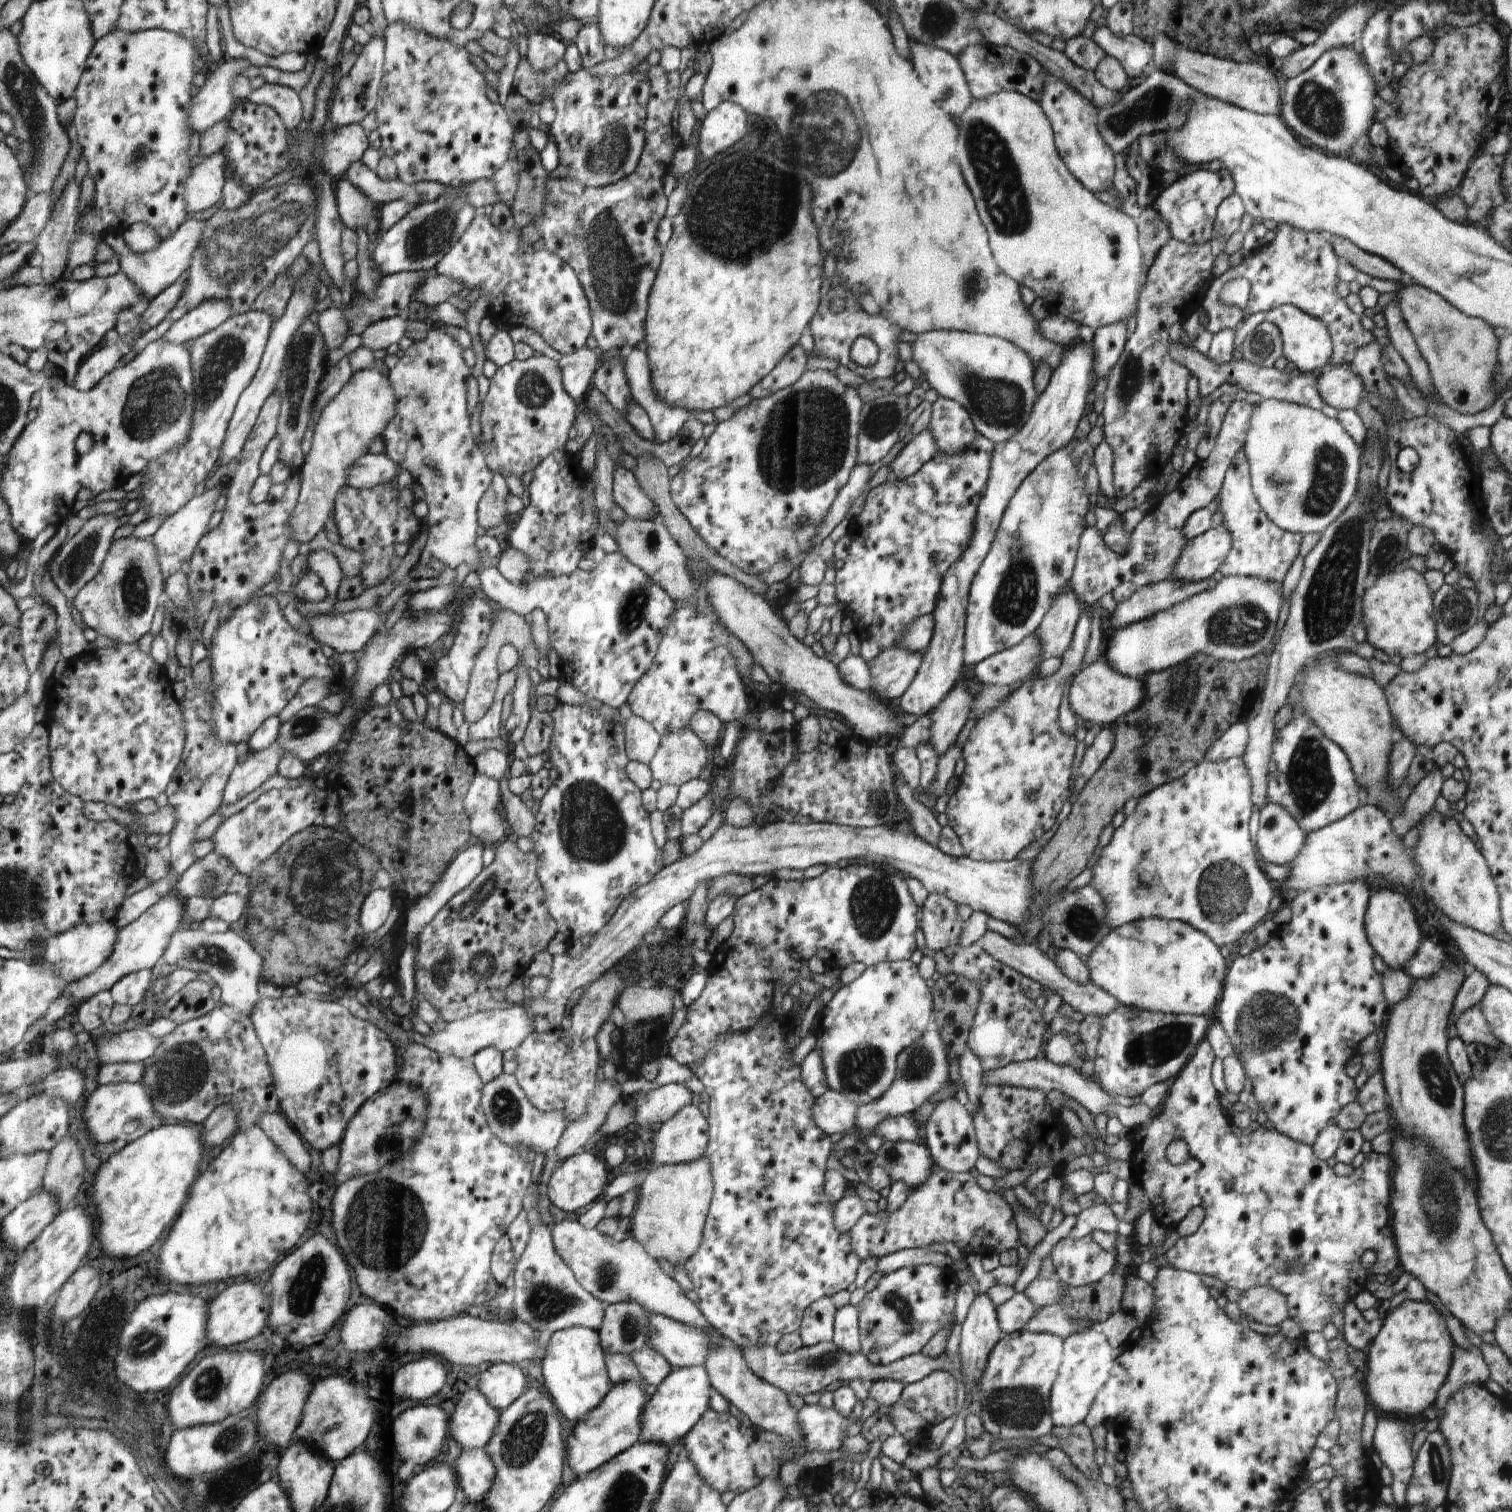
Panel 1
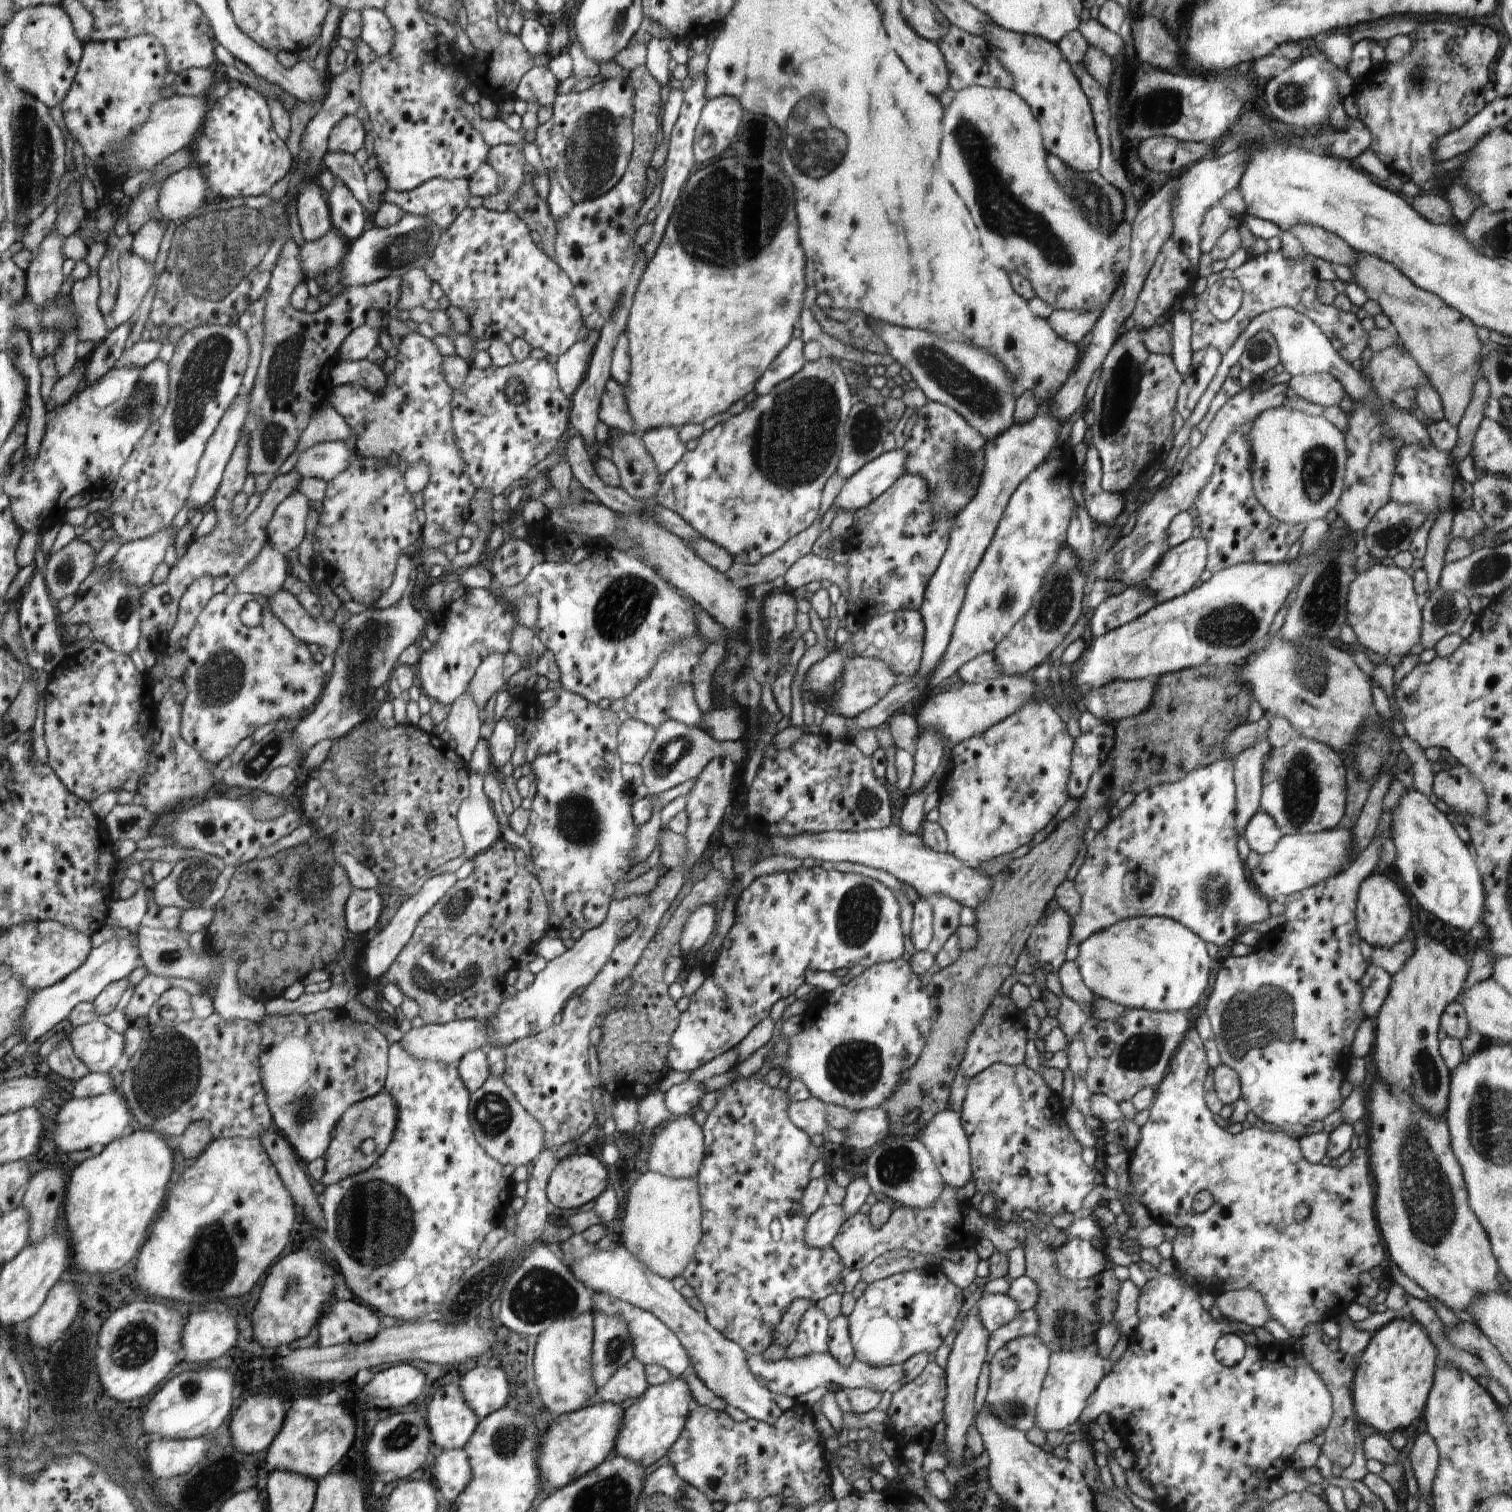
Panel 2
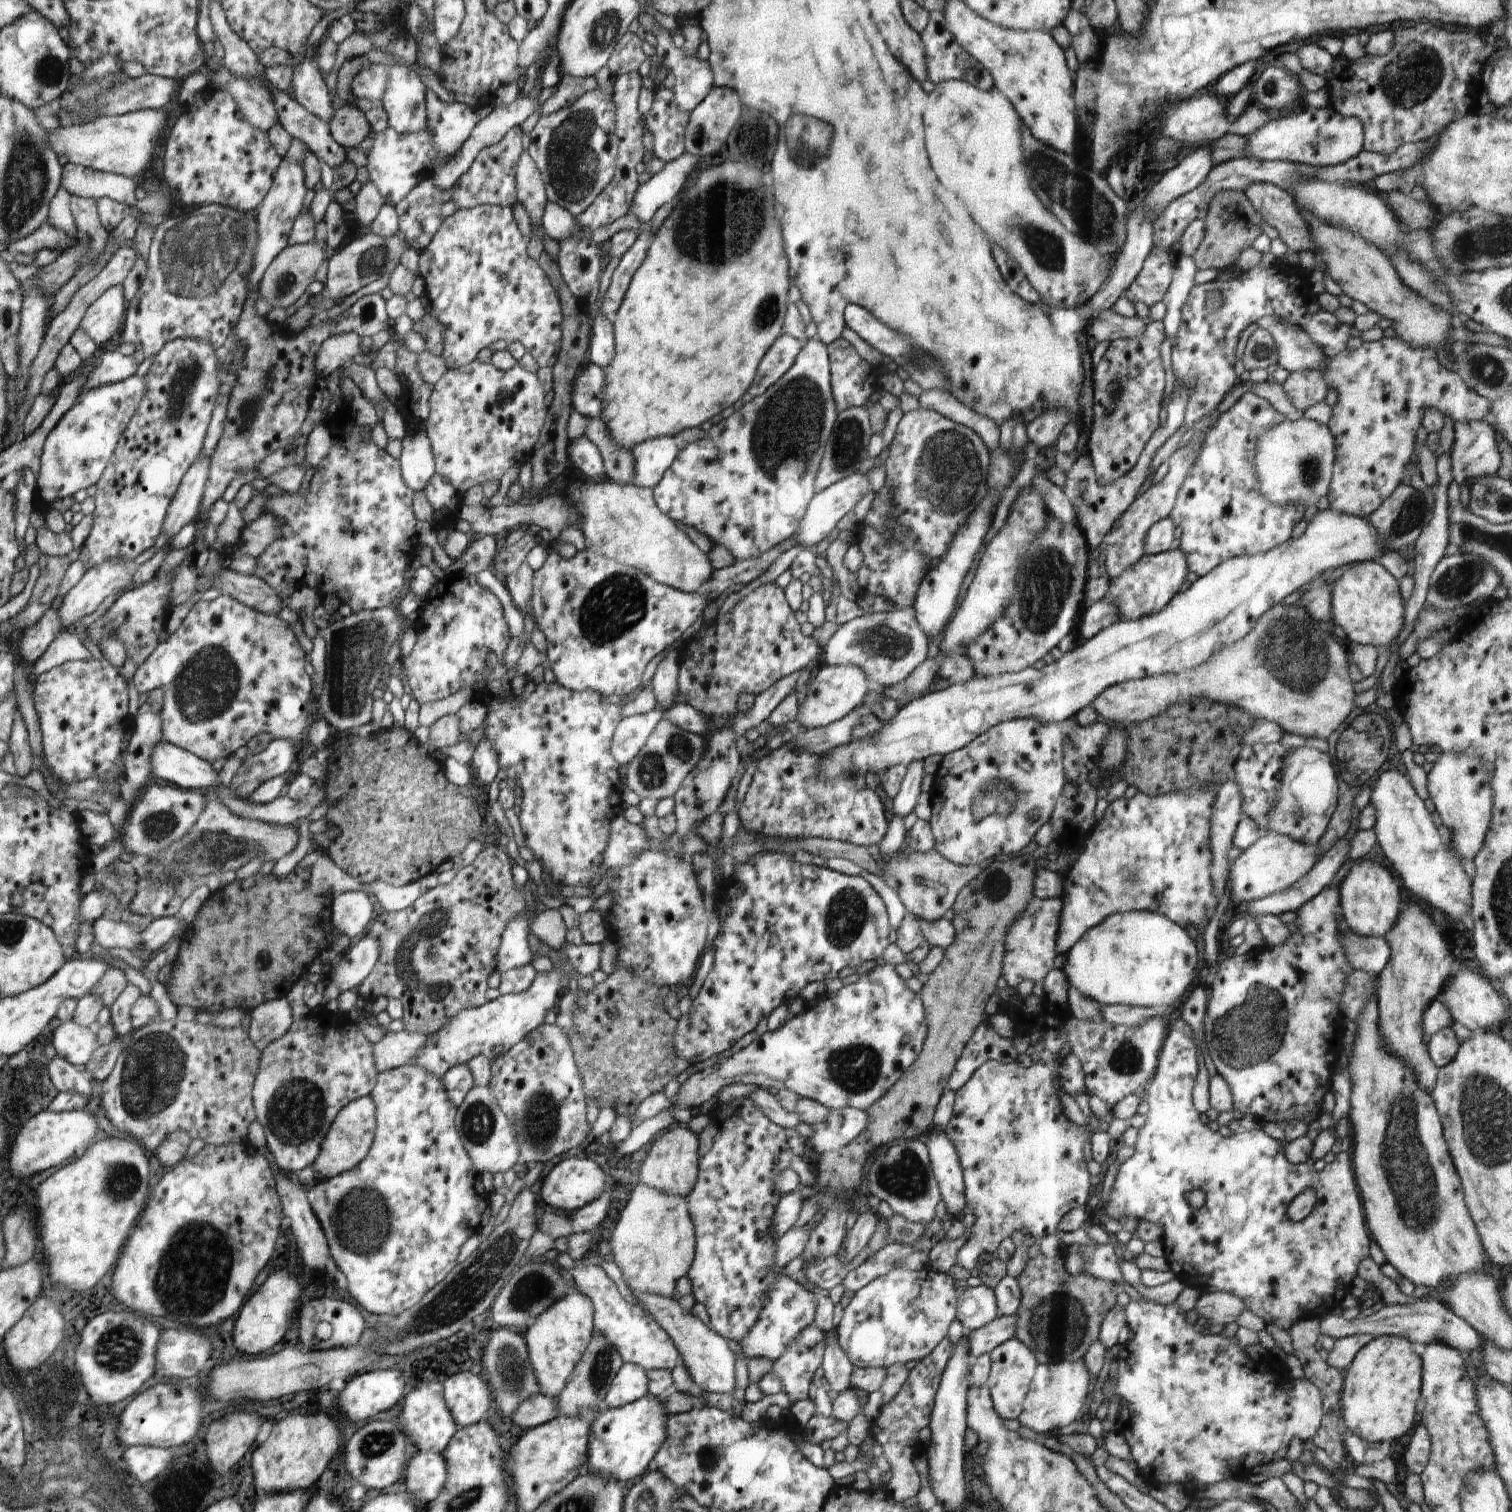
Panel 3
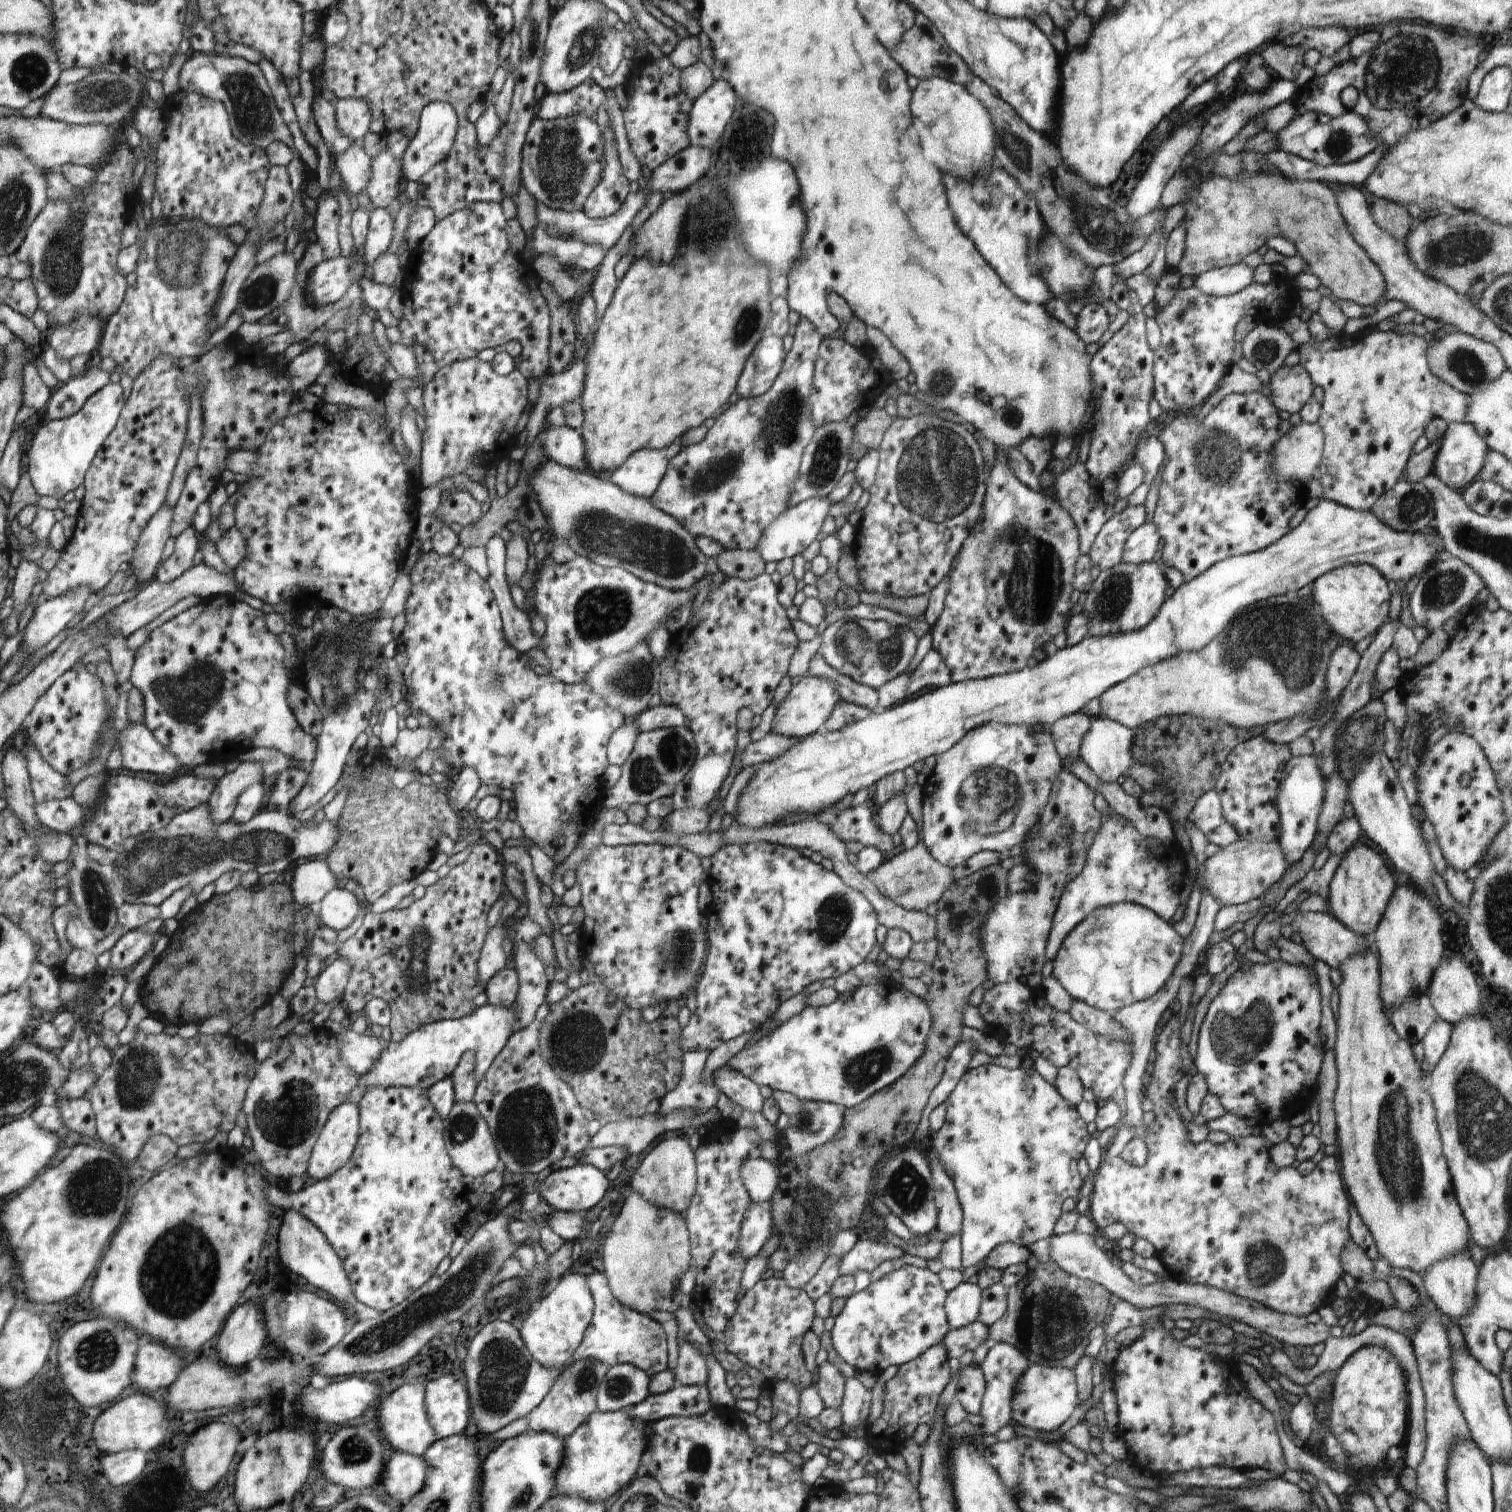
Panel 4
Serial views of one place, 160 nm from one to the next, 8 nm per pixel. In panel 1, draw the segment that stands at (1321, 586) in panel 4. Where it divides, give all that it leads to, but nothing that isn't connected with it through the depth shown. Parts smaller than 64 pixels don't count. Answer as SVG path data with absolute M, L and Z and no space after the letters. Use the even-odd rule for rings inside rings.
M1410 567L1380 574L1371 587L1367 586L1363 594L1362 616L1366 641L1396 660L1422 654L1437 641L1433 594L1423 574Z

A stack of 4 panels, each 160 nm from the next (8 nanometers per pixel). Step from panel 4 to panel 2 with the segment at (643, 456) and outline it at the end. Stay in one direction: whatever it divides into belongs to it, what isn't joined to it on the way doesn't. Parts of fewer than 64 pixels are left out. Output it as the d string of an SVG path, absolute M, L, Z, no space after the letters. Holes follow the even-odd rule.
M674 427L646 431L642 435L642 442L659 474L667 473L686 452L686 445L680 440L679 431Z

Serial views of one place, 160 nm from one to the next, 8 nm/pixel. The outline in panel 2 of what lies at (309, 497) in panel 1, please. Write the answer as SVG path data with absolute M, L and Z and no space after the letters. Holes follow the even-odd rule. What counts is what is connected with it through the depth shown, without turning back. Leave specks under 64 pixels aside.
M296 490L290 498L279 504L268 524L268 545L277 548L283 555L298 548L306 530L306 514L312 502Z

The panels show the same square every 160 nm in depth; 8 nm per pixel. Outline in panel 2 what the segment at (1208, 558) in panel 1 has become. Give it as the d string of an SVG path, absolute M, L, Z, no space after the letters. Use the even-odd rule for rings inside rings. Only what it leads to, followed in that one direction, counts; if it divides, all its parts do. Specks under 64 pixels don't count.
M1199 535L1168 549L1148 579L1147 589L1156 603L1163 603L1186 594L1196 582L1207 561L1207 544Z

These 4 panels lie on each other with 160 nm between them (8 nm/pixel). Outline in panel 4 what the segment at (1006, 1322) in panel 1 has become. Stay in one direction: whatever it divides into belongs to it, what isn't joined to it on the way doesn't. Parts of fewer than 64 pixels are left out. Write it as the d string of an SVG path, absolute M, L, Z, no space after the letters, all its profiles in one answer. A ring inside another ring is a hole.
M967 1280L948 1291L944 1310L950 1329L973 1323L979 1318L983 1290Z

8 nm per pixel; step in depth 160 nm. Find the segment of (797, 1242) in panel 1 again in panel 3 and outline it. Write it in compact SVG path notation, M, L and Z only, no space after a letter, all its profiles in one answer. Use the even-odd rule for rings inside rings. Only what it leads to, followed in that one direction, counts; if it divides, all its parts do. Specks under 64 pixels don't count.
M749 1096L718 1103L709 1110L708 1125L700 1134L699 1182L688 1195L689 1209L695 1223L695 1260L688 1278L695 1302L701 1302L710 1316L710 1327L720 1336L740 1342L755 1326L768 1292L784 1267L775 1264L778 1240L774 1236L774 1216L779 1198L772 1194L772 1175L790 1168L793 1152L784 1128L768 1120Z

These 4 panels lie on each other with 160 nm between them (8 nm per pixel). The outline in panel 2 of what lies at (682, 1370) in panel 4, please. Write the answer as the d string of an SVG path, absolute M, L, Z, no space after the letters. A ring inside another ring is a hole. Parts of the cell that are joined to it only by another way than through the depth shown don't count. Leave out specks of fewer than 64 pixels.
M573 1234L566 1241L555 1246L557 1253L573 1272L574 1276L592 1292L604 1291L614 1298L629 1302L659 1317L679 1337L688 1352L695 1374L716 1396L724 1398L727 1404L746 1412L749 1419L774 1424L782 1410L772 1400L766 1386L758 1384L744 1364L742 1346L725 1337L712 1324L708 1324L690 1304L682 1292L676 1292L672 1281L653 1273L626 1246L619 1244L614 1252L598 1251L582 1234Z

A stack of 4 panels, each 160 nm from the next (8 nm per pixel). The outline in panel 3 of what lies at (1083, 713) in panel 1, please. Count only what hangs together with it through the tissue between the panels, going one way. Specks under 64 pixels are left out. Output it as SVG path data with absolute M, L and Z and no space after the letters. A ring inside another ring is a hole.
M1298 605L1271 606L1255 622L1254 628L1243 639L1224 645L1220 651L1198 667L1182 669L1178 672L1162 675L1145 676L1138 680L1127 680L1115 684L1099 694L1092 706L1101 720L1112 725L1126 723L1141 723L1143 720L1158 716L1173 704L1184 704L1190 698L1206 698L1210 702L1230 704L1248 713L1254 719L1264 719L1279 724L1286 732L1310 738L1327 739L1334 730L1346 720L1355 708L1353 682L1350 680L1347 664L1349 651L1336 641L1332 626L1327 622L1317 621L1306 609Z

